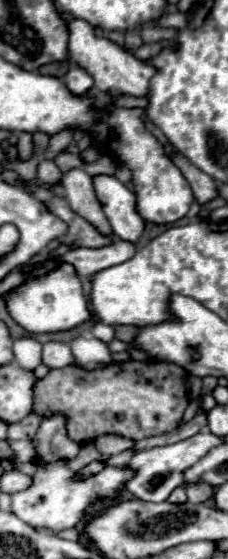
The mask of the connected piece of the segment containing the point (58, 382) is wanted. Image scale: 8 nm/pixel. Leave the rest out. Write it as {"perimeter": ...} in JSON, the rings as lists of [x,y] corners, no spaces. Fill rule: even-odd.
{"perimeter":[[[114,362],[92,372],[80,366],[68,366],[50,370],[42,380],[46,380],[44,392],[38,390],[40,386],[34,390],[34,412],[44,416],[64,412],[68,416],[68,436],[78,444],[92,442],[104,434],[142,440],[172,432],[188,406],[188,372],[180,366],[166,366],[166,362]],[[126,372],[134,372],[134,376]]]}

